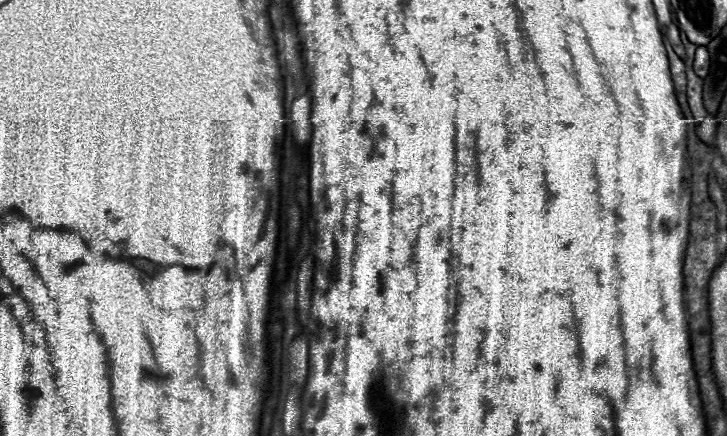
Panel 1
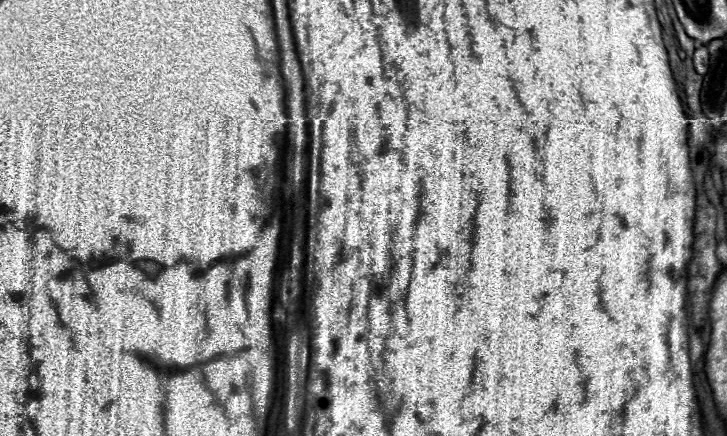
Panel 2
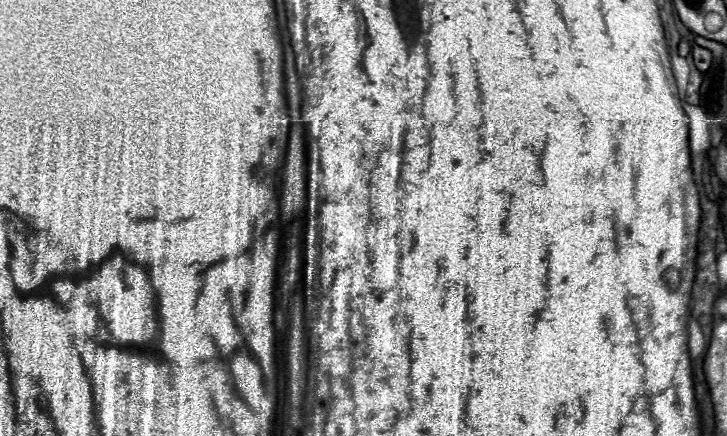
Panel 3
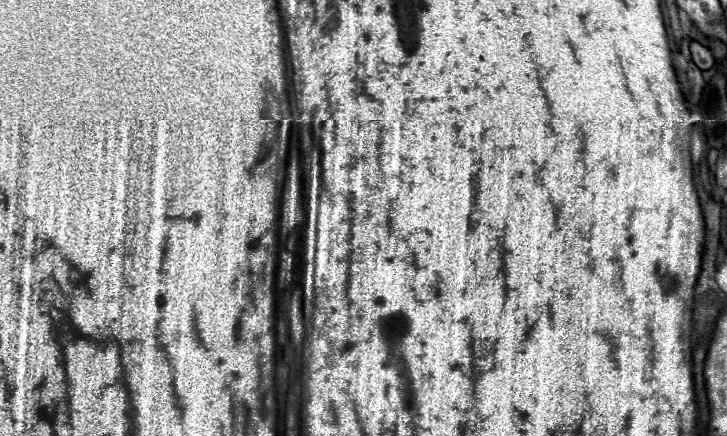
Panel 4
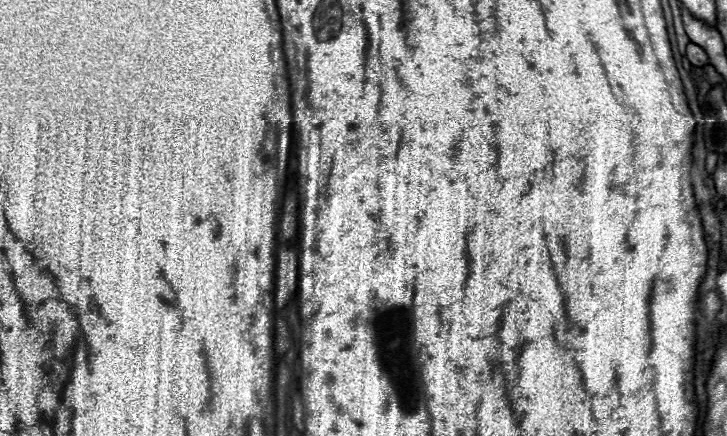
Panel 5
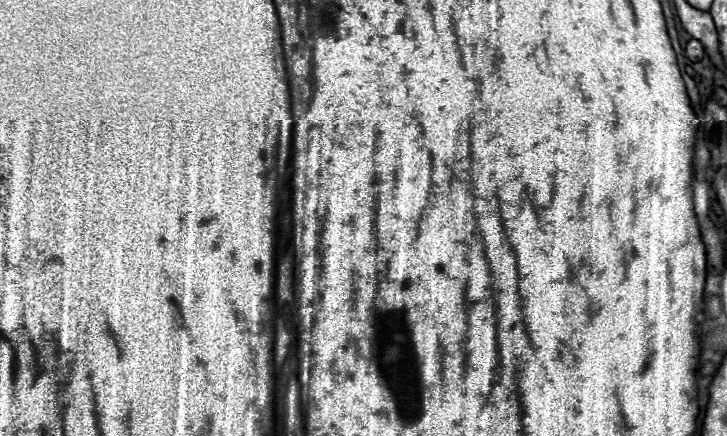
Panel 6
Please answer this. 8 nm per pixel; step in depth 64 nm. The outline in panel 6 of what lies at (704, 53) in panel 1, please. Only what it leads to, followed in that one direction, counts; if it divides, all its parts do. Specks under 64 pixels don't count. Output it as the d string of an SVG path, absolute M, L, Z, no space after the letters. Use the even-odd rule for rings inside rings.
M690 40L688 46L686 46L686 56L692 60L692 62L700 62L704 58L704 48L698 40Z

